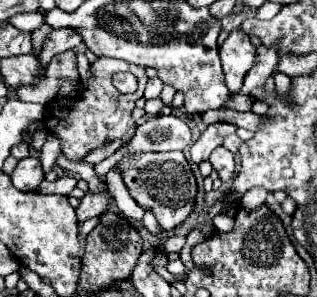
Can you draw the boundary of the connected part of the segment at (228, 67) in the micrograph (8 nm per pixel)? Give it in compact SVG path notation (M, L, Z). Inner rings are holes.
M235 30L221 44L219 54L221 54L221 62L223 62L223 72L225 72L225 84L231 94L237 94L243 86L247 72L253 66L255 46L249 42L249 38L243 30Z

